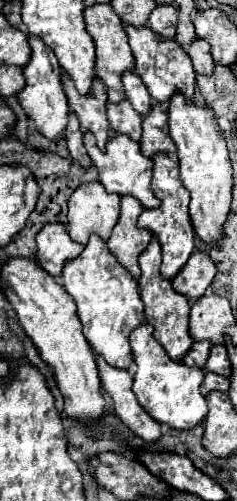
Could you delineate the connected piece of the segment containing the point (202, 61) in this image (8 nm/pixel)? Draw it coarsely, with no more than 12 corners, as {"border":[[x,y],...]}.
{"border":[[195,37],[187,49],[197,73],[213,71],[209,43]]}

